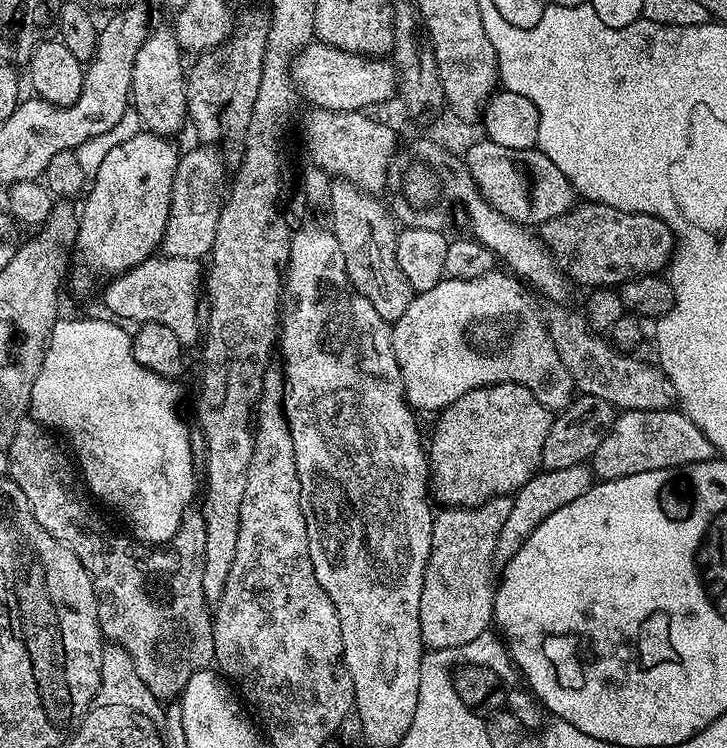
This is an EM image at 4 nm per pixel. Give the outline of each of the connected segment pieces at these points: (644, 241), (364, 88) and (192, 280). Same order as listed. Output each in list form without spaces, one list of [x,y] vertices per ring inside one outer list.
[[[580,202],[572,211],[539,225],[539,239],[554,258],[554,262],[573,285],[588,284],[589,289],[619,286],[640,276],[654,276],[667,269],[674,255],[674,237],[666,222],[645,212],[623,212],[605,204]]]
[[[319,42],[307,44],[293,60],[292,78],[303,99],[325,112],[368,110],[371,104],[384,104],[398,92],[396,66],[391,59],[360,56]]]
[[[156,254],[144,260],[138,266],[113,276],[107,281],[104,288],[104,304],[109,308],[111,315],[117,321],[129,322],[136,320],[137,325],[149,324],[150,322],[162,322],[162,326],[174,330],[178,342],[185,346],[199,341],[202,336],[202,264],[200,260],[191,260],[186,257],[170,257]]]

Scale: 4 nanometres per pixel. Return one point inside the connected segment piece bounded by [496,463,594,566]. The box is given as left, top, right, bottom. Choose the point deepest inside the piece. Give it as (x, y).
(548, 490)

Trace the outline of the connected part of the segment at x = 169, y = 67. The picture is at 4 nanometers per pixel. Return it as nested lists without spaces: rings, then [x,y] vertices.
[[[171,27],[149,31],[138,58],[134,58],[134,74],[130,89],[130,104],[138,114],[141,125],[155,136],[175,137],[180,127],[188,120],[186,102],[186,68],[180,65],[182,49]]]

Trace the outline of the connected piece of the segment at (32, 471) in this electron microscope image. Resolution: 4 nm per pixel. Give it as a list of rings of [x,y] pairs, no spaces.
[[[21,420],[11,444],[6,449],[7,475],[18,486],[18,490],[26,494],[26,502],[30,502],[34,518],[38,518],[38,526],[51,532],[58,543],[69,548],[90,574],[101,633],[111,643],[122,646],[126,654],[130,654],[134,670],[138,670],[138,678],[146,682],[150,694],[154,694],[156,700],[175,701],[182,696],[190,678],[199,671],[211,669],[216,659],[212,629],[214,612],[202,590],[206,554],[206,522],[203,515],[195,510],[185,512],[184,520],[174,538],[159,546],[145,546],[131,535],[123,536],[100,517],[101,509],[85,495],[86,488],[78,475],[77,465],[70,459],[67,451],[64,453],[60,449],[59,443],[61,441],[37,420]]]

